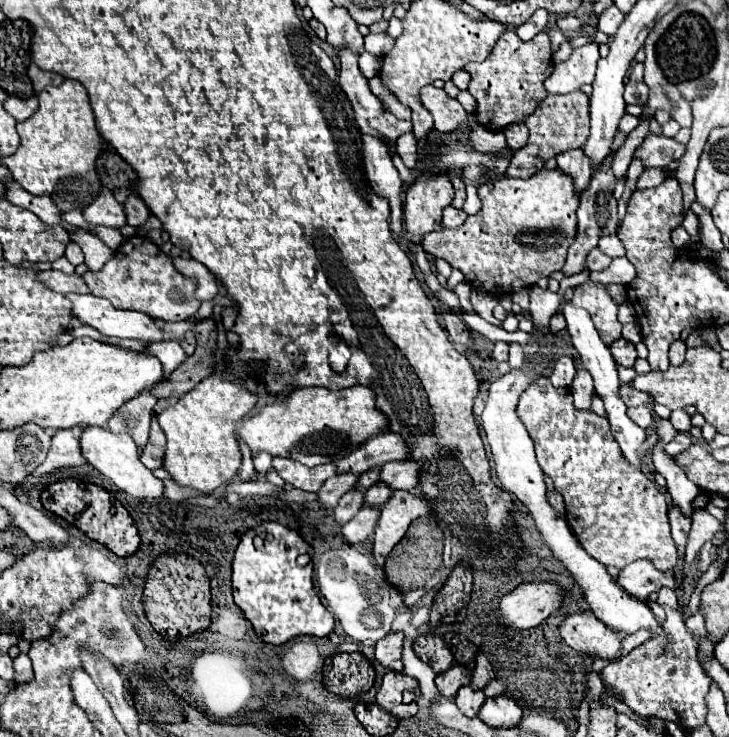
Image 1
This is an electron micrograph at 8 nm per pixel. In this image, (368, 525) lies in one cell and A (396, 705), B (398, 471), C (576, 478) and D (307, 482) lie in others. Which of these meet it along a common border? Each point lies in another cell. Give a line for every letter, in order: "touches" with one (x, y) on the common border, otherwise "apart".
A: apart
B: apart
C: apart
D: apart

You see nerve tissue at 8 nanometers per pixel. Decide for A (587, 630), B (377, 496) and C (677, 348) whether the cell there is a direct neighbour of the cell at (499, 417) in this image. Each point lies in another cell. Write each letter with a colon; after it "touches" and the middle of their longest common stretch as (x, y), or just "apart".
A: touches (604, 623)
B: apart
C: apart

